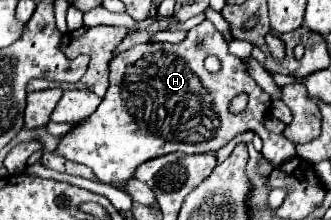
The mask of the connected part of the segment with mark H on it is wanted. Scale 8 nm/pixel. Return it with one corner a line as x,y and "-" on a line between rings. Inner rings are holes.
203,20
199,26
187,32
187,38
179,44
169,42
155,42
155,44
137,44
117,56
111,58
109,64
109,88
107,96
99,104
99,108
85,120
81,120
69,134
59,138
59,144
55,148
57,156
63,156
71,162
79,162
89,166
97,178
105,184
111,182
125,182
133,176
135,168
151,158
169,154
169,152
183,152
183,154
203,154
203,152
215,152
223,148
233,136
253,130
263,140
265,158
273,162
273,166
279,166
281,162
295,156
295,144
287,140
283,134
271,134
263,128
263,118
269,114
271,96
257,86
257,82
247,74
243,62
237,56
231,56
227,52
225,36
213,26
211,20
-
215,54
223,62
223,70
219,74
211,74
205,70
203,60
-
239,94
249,94
249,104
241,114
229,114
227,104
229,100

